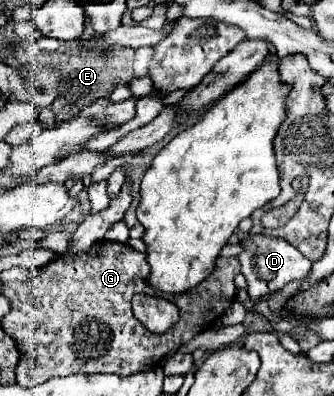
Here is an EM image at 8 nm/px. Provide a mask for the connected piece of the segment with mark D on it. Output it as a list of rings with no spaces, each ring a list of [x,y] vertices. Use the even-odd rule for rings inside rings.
[[[248,234],[244,240],[240,240],[240,246],[242,246],[242,252],[238,254],[238,260],[242,266],[242,274],[248,282],[248,296],[252,302],[258,302],[266,294],[280,290],[292,280],[304,278],[312,268],[312,262],[306,260],[306,256],[298,248],[290,246],[282,238],[264,236],[264,234]]]

